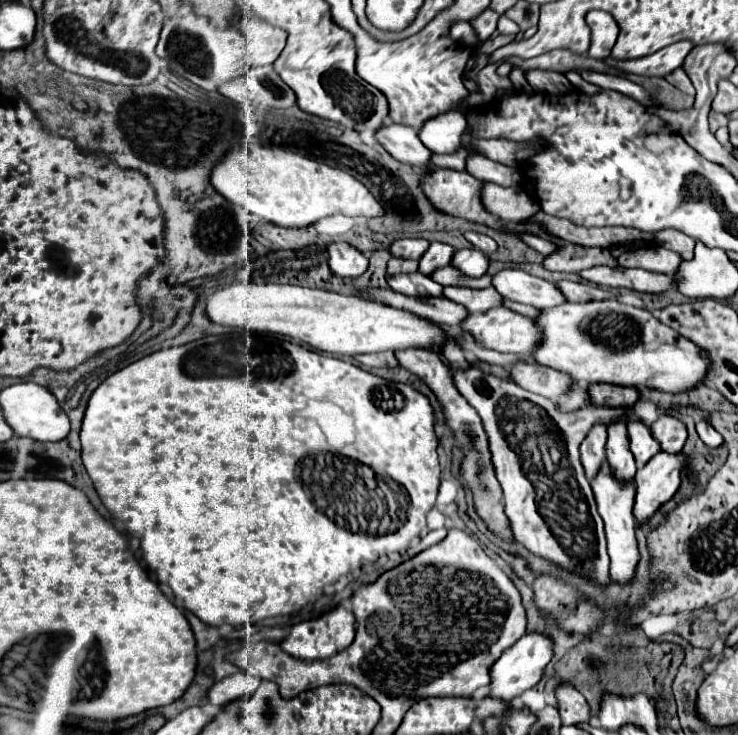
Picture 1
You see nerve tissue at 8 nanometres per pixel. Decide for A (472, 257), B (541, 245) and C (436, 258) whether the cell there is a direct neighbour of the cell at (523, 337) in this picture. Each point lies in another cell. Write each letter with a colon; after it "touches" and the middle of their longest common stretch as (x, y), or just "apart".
A: apart
B: apart
C: apart

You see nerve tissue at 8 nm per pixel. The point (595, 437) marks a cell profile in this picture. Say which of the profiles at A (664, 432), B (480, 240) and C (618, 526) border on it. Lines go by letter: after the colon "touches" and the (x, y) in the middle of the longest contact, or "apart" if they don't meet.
A: apart
B: apart
C: touches (599, 472)

